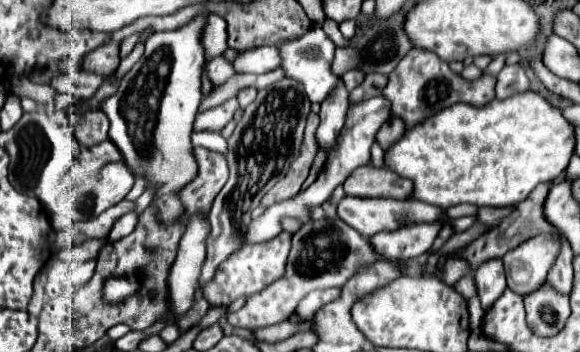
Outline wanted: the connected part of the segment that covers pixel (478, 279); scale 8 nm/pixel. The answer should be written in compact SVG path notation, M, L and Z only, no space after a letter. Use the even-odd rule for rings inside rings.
M491 260L479 266L475 272L475 286L477 286L477 296L481 300L481 308L487 312L507 288L501 260Z

